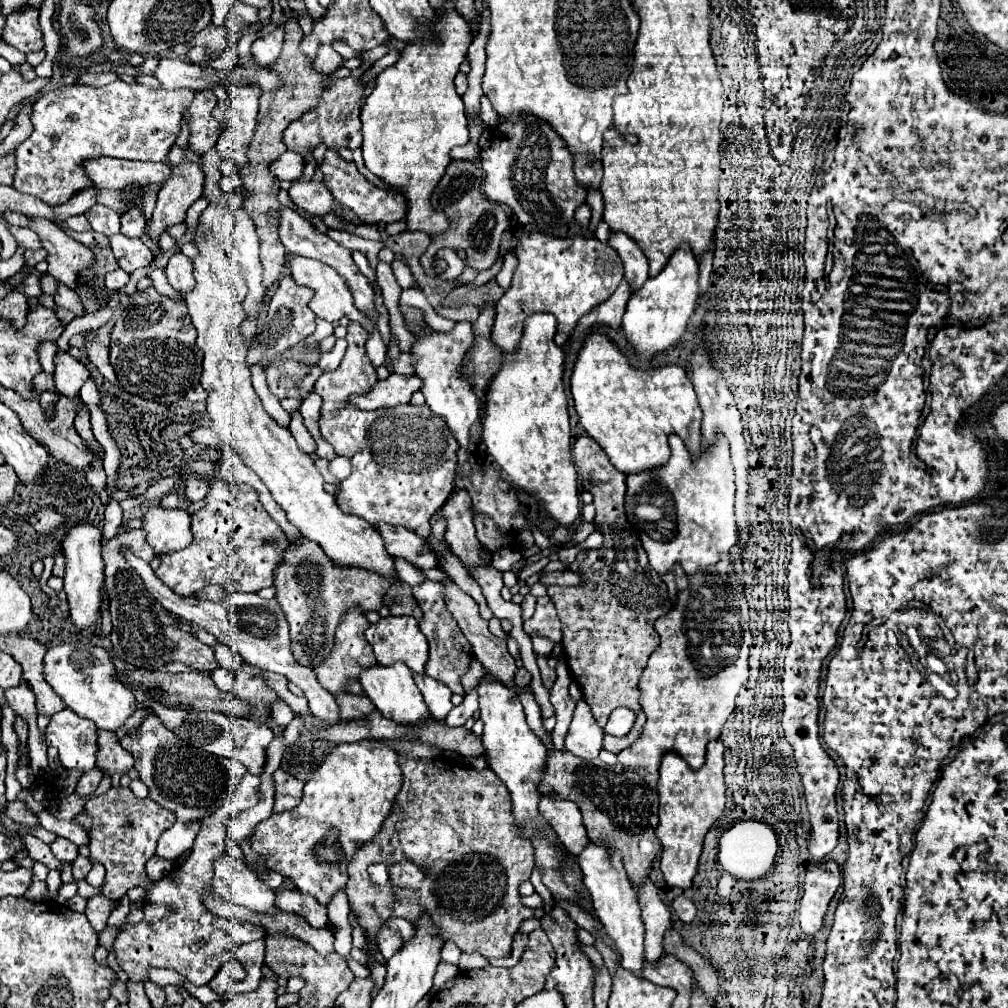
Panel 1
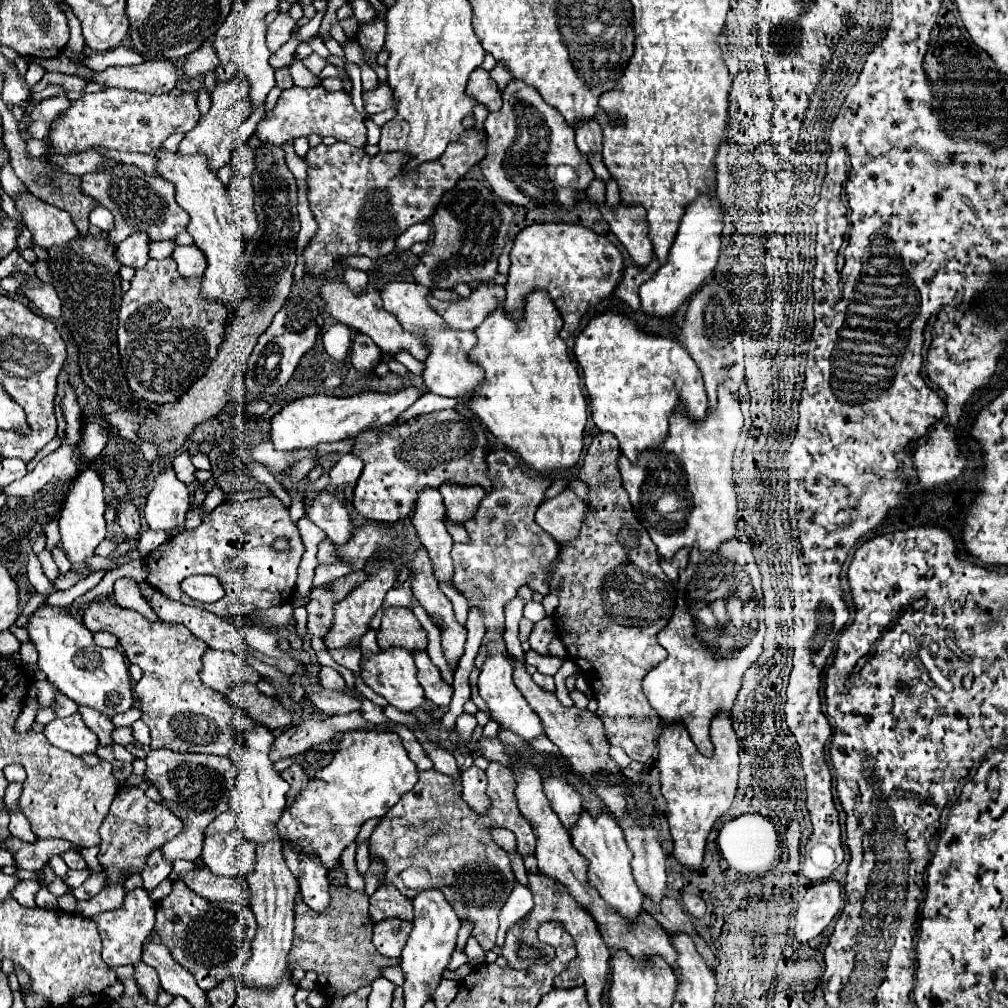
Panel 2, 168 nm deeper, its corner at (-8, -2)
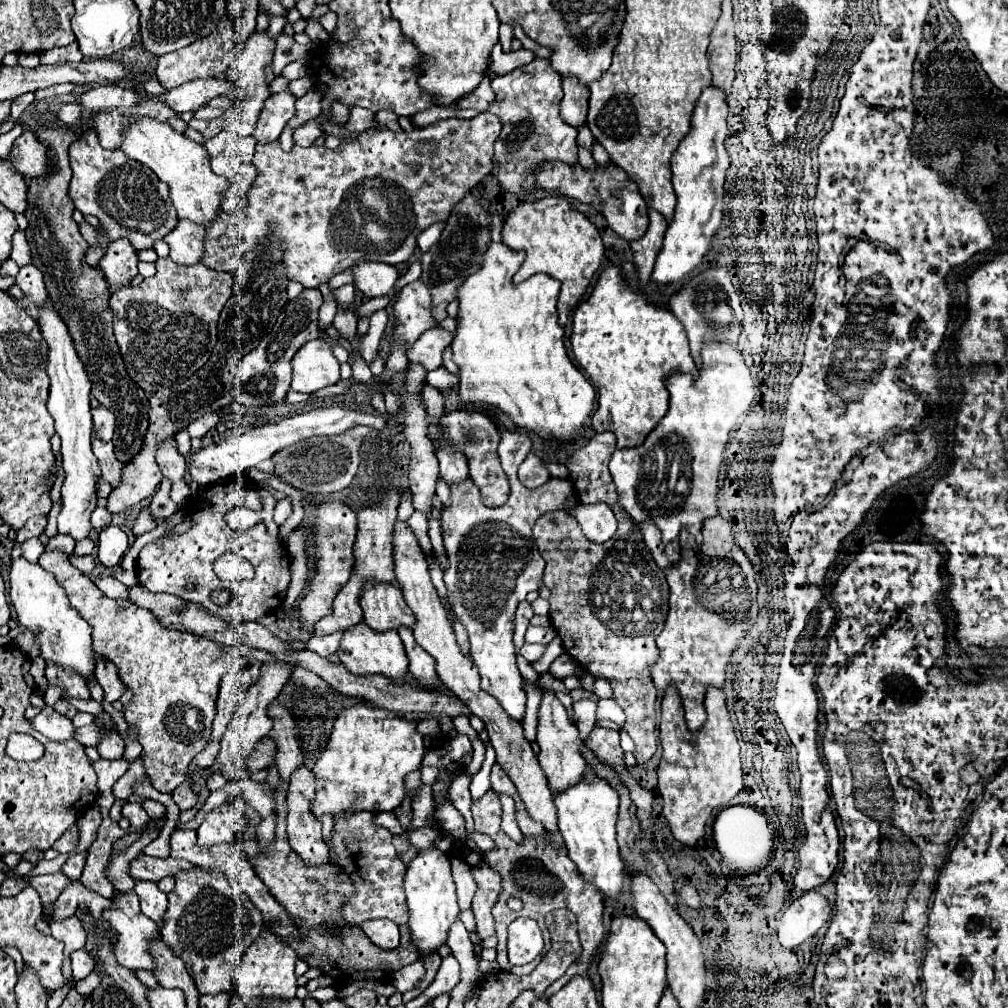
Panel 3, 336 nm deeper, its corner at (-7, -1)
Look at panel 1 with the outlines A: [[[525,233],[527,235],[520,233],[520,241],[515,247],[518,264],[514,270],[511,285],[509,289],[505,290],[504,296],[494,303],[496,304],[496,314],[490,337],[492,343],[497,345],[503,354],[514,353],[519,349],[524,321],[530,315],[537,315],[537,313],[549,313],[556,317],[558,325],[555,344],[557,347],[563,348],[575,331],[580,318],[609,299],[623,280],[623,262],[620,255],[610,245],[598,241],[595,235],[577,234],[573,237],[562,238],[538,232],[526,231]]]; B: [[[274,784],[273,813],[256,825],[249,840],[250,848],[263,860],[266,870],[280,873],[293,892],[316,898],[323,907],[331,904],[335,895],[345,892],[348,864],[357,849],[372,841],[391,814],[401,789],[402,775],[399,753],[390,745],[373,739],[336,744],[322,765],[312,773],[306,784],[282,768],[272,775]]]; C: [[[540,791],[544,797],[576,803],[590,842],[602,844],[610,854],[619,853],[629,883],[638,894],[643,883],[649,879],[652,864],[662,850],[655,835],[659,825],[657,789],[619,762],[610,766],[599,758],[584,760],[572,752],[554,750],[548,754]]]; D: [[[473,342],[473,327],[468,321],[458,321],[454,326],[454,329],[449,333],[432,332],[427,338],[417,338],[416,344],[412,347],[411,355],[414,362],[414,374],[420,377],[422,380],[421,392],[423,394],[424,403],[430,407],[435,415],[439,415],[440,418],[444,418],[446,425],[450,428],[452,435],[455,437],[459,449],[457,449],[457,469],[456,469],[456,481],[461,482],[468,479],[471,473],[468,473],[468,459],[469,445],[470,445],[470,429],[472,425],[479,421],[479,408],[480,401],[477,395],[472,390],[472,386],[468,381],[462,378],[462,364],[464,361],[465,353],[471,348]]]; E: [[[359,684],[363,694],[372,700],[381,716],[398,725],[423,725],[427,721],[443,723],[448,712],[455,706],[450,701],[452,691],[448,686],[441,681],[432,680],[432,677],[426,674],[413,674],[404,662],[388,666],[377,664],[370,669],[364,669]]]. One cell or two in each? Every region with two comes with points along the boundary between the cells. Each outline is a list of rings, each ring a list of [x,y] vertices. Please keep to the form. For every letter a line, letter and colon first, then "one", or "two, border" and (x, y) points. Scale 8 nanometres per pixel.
A: one
B: two, border (305, 784), (302, 788), (300, 801), (293, 808), (273, 812)
C: one
D: one
E: two, border (413, 674), (413, 681), (422, 695), (430, 720)

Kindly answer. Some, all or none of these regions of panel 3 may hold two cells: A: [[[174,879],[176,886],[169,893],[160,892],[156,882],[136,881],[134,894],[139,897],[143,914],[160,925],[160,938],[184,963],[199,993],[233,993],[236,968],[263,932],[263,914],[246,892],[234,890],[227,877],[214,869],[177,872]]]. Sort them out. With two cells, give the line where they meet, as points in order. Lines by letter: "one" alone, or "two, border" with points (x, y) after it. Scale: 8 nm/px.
A: two, border (166, 893), (167, 904), (160, 919), (160, 925)

